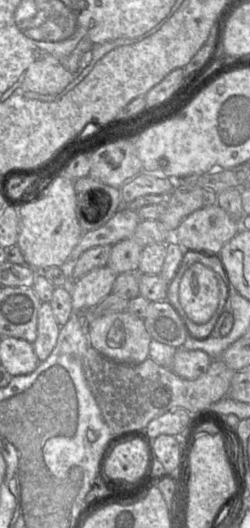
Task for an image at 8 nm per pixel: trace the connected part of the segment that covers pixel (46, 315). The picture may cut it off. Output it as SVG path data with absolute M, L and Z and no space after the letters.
M42 302L38 312L37 338L33 343L40 362L45 361L56 346L60 325L49 302Z

